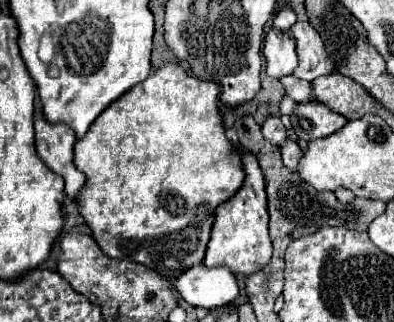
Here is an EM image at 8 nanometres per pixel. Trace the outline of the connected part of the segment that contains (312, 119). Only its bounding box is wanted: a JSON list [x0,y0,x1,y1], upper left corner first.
[291,101,347,141]

